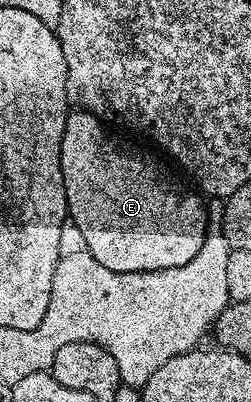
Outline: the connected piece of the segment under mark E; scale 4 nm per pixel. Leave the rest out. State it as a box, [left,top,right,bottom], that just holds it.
[56,110,208,275]

